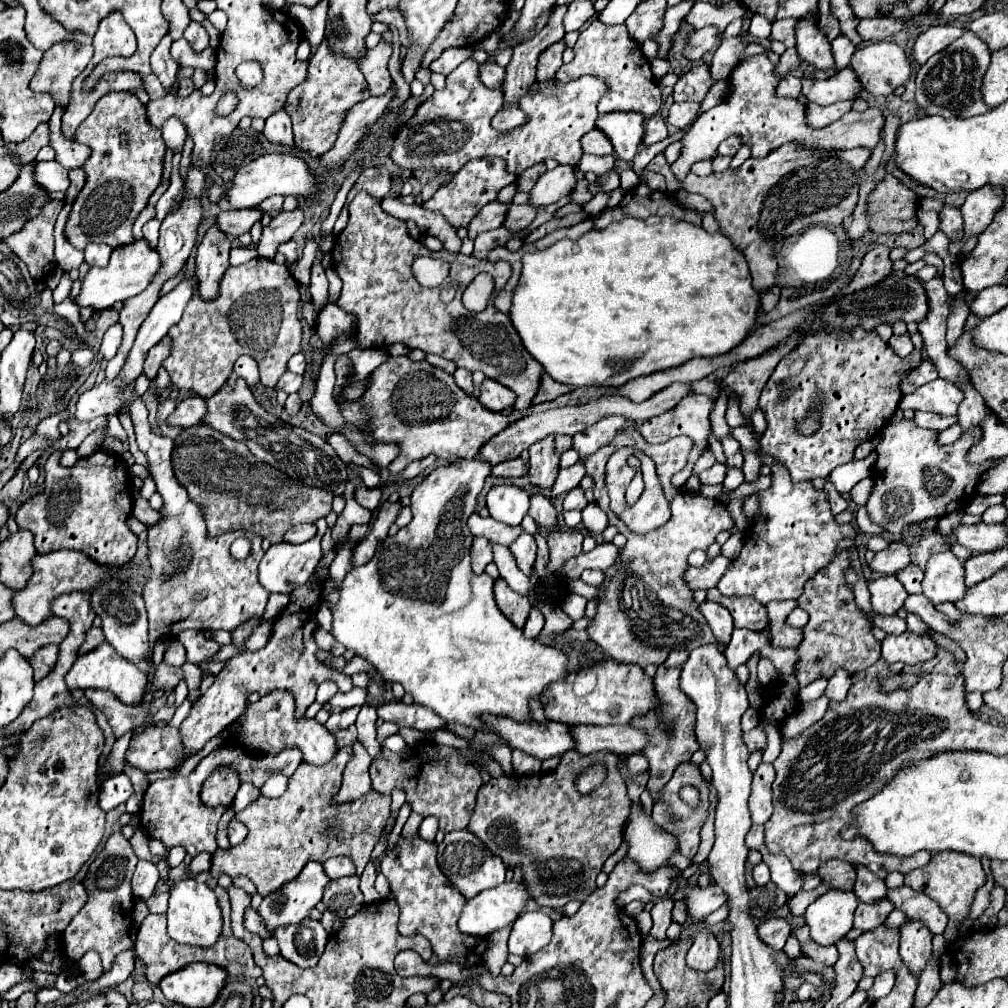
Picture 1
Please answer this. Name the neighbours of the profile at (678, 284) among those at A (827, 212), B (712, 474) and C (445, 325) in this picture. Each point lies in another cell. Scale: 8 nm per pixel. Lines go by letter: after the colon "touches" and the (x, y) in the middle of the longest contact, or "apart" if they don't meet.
A: touches (743, 256)
B: apart
C: touches (523, 343)

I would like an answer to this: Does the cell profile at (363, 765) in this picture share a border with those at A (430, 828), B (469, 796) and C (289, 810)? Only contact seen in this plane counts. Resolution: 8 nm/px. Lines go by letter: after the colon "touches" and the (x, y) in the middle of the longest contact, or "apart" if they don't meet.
A: apart
B: touches (369, 775)
C: touches (342, 780)

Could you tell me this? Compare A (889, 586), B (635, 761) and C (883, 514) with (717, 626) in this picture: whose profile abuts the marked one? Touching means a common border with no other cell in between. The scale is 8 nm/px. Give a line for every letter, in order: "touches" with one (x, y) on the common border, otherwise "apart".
A: apart
B: apart
C: apart

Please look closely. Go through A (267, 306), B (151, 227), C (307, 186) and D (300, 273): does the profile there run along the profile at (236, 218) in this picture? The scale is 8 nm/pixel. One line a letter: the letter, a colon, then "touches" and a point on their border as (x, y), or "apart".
A: apart
B: apart
C: touches (242, 208)
D: apart

